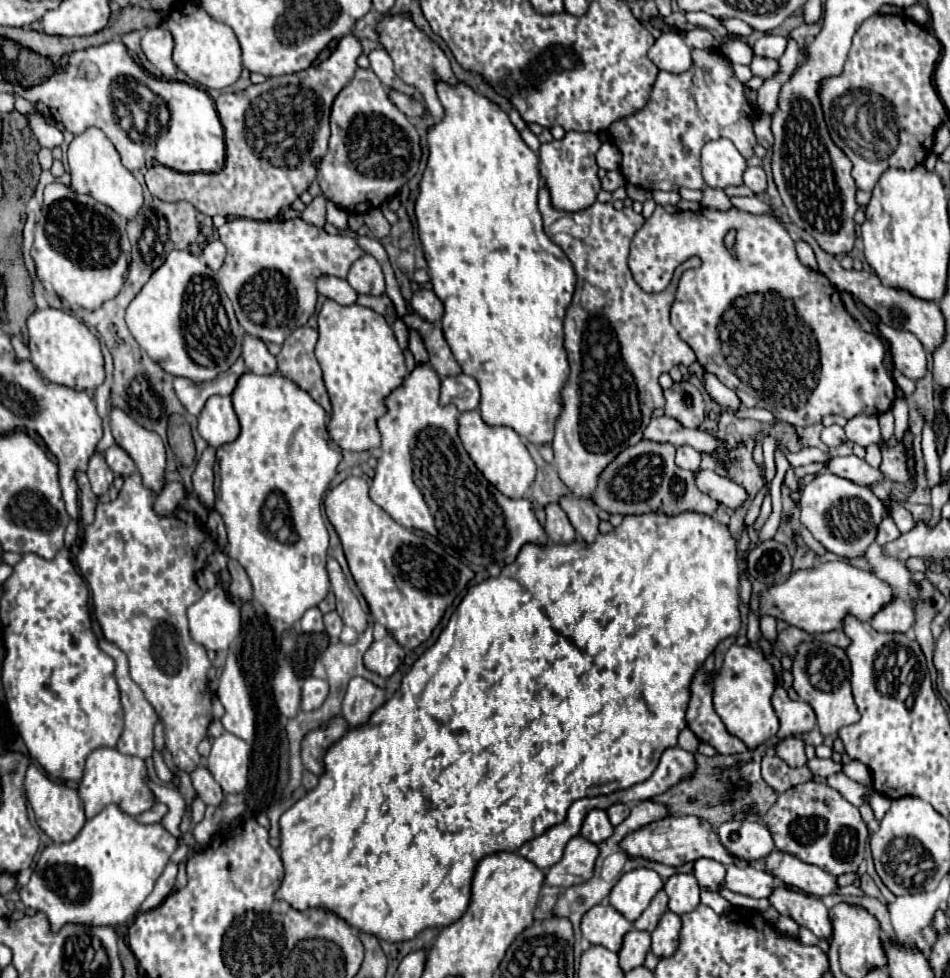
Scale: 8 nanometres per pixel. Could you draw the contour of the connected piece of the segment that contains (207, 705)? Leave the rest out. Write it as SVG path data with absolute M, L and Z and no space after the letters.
M139 472L127 476L113 502L97 504L95 520L89 528L85 528L83 546L75 560L81 576L91 588L95 618L103 636L127 654L133 682L145 692L147 700L163 720L165 748L171 752L179 770L191 772L201 764L197 744L207 738L207 726L211 722L211 692L207 686L207 670L211 668L211 662L207 658L207 650L201 644L195 644L189 636L187 608L203 596L195 576L215 552L217 544L207 532L203 532L195 514L185 508L175 508L169 516L159 516L153 510L155 500L157 492L143 486Z

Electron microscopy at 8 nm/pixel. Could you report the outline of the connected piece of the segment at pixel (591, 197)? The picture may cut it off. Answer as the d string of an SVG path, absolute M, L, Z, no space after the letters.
M567 132L561 140L553 140L549 144L541 144L539 160L541 160L541 176L543 182L549 186L551 204L555 210L577 212L587 208L595 202L597 192L601 190L597 178L597 164L595 152L599 150L601 140L593 132Z

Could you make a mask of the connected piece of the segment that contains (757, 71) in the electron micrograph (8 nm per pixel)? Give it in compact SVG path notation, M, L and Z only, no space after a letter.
M753 56L753 62L751 62L751 70L755 76L759 78L769 78L777 72L777 62L771 60L771 58L765 58L765 56Z

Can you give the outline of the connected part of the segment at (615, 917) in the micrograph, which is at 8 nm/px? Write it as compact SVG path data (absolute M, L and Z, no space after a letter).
M597 904L587 910L581 918L581 932L591 944L599 944L609 948L611 952L619 952L621 940L625 932L631 930L631 922L617 912L611 904Z

